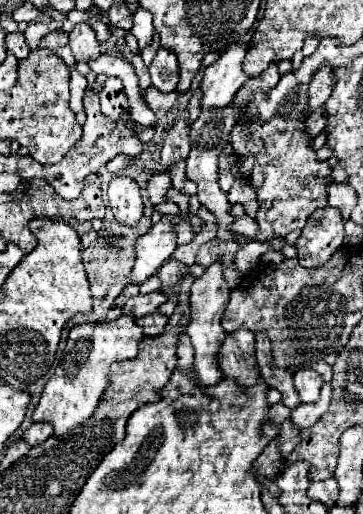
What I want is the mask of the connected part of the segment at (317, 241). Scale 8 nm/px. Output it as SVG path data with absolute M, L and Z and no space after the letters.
M325 206L307 218L301 236L295 242L297 260L305 268L323 266L343 244L343 218L339 210Z

